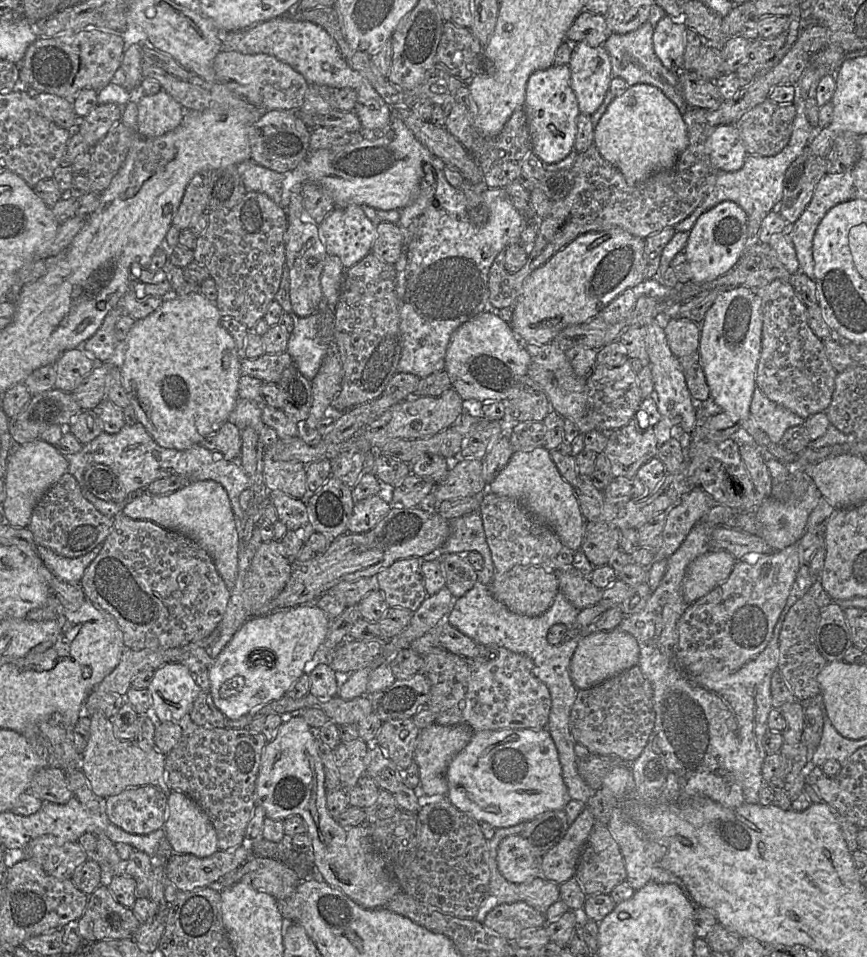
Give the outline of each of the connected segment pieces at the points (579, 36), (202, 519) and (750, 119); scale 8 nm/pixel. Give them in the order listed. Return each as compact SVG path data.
M583 10L568 29L564 42L575 45L585 41L592 47L598 47L603 46L610 35L605 16Z
M213 480L189 482L168 495L139 492L122 510L135 520L149 520L161 527L185 534L196 541L212 558L219 575L231 590L238 573L239 535L231 503L225 488Z
M768 98L736 123L748 155L774 156L788 144L796 117L793 104L777 104Z

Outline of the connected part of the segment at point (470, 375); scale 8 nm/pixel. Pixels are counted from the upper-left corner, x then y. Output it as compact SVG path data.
M484 310L461 324L451 335L445 355L445 371L451 387L462 400L503 401L517 380L526 375L530 356L513 332L510 323L489 310Z

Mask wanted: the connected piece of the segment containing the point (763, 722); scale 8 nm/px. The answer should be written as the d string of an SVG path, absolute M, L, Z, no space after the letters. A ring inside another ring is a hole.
M699 521L691 529L675 553L668 558L666 572L659 586L652 591L644 608L630 616L624 616L618 627L635 637L639 645L639 661L643 675L649 680L654 692L655 723L648 742L640 756L631 764L633 790L625 800L618 801L606 824L623 856L626 881L635 891L649 882L676 884L686 891L684 882L660 866L665 847L645 833L632 819L629 806L660 806L686 802L695 797L706 797L727 808L744 804L758 804L760 790L765 785L762 766L768 755L764 748L764 736L768 730L768 714L772 709L771 677L778 669L779 636L791 607L807 592L815 580L809 565L801 565L791 588L786 605L774 627L772 638L766 648L740 669L729 676L713 681L706 675L692 676L678 662L678 622L689 604L683 596L683 580L688 566L700 555L711 550L710 535L716 526Z

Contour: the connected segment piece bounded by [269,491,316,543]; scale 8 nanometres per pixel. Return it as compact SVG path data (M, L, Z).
M270 491L269 501L276 508L278 520L283 522L288 530L295 531L304 543L316 532L309 521L307 505L301 499L292 498L281 491Z

